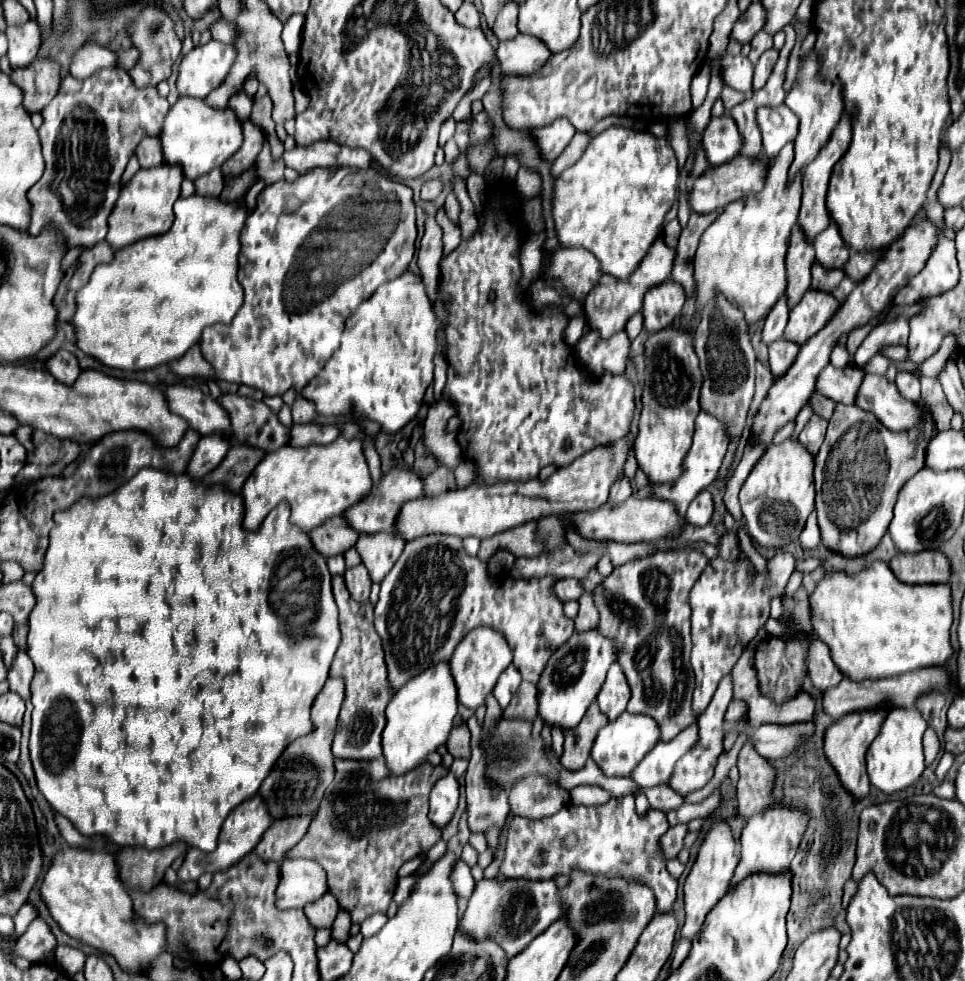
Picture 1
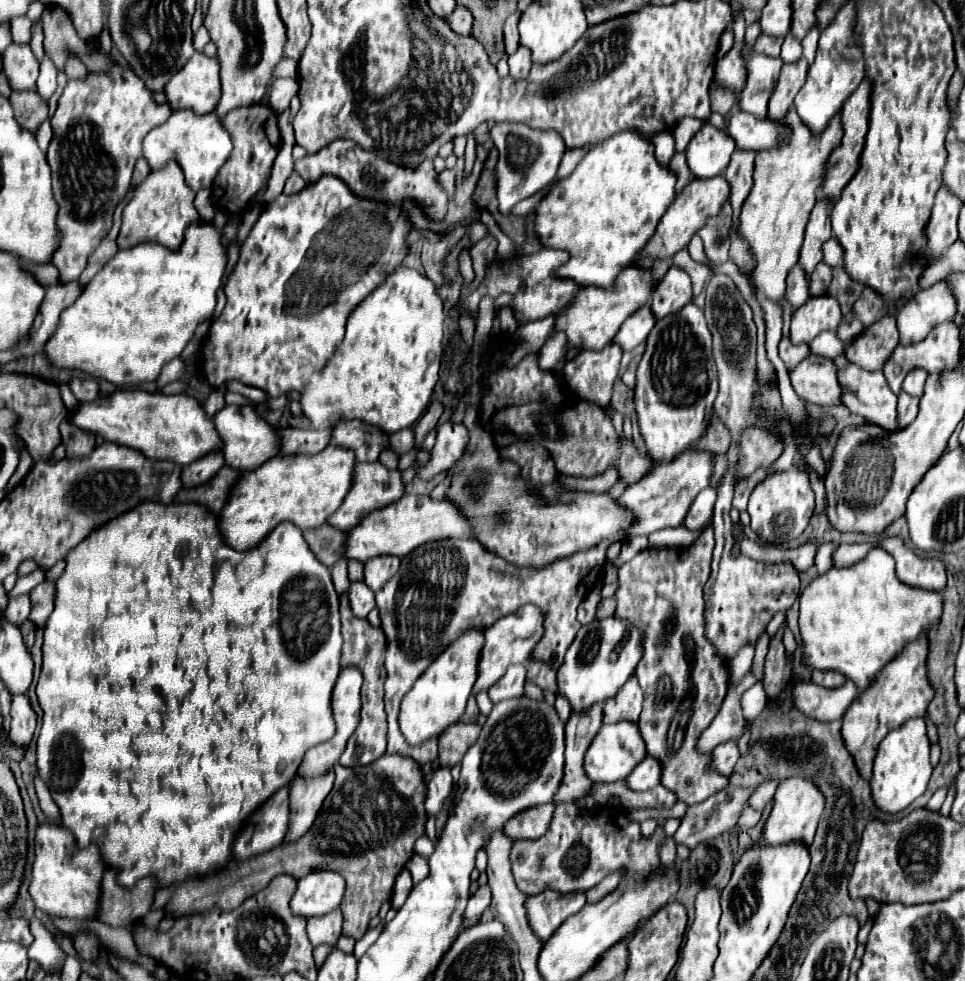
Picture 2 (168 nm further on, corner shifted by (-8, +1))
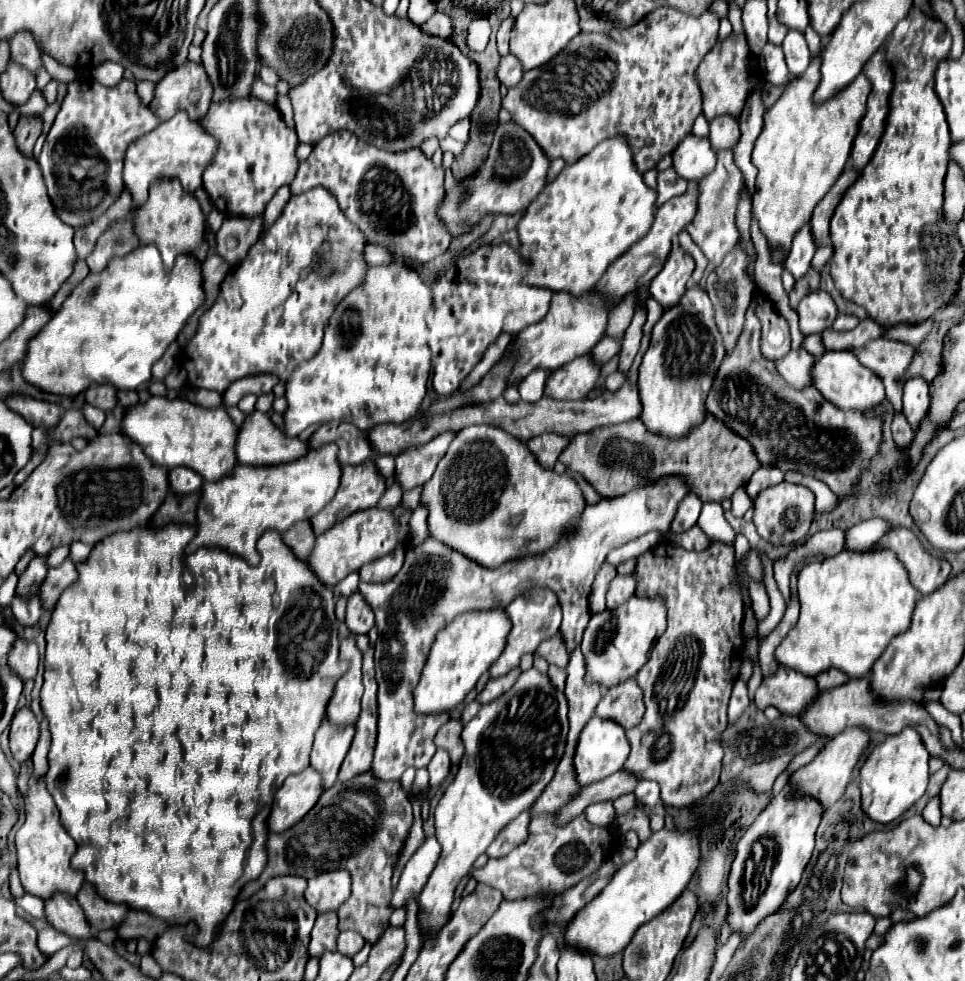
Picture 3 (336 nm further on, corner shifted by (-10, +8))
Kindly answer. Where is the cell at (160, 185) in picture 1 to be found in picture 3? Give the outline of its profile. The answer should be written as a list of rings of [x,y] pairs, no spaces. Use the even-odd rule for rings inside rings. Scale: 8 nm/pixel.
[[[164,180],[156,182],[152,186],[152,192],[148,196],[148,204],[144,208],[136,208],[136,234],[140,236],[142,244],[154,244],[160,250],[160,256],[164,260],[164,266],[172,270],[176,256],[190,254],[198,262],[206,260],[206,254],[210,250],[206,242],[206,220],[200,210],[198,200],[192,194],[186,194],[176,180],[172,184],[164,184]]]

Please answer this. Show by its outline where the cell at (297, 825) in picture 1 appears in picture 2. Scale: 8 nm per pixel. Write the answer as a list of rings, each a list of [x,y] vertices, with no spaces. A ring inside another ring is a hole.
[[[328,771],[326,775],[316,777],[312,781],[296,777],[294,785],[290,787],[290,827],[284,837],[284,843],[296,841],[302,835],[306,835],[310,825],[318,817],[322,803],[332,789],[332,783],[334,771]]]

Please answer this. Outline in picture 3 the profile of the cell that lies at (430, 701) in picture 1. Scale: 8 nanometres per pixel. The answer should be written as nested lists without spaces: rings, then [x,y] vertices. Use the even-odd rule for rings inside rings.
[[[504,608],[482,610],[482,612],[464,612],[458,614],[446,628],[436,634],[436,640],[430,648],[426,666],[422,670],[420,684],[414,692],[416,712],[444,712],[454,710],[466,694],[476,686],[478,678],[488,672],[488,668],[500,658],[506,646],[506,636],[512,628],[510,616]]]

